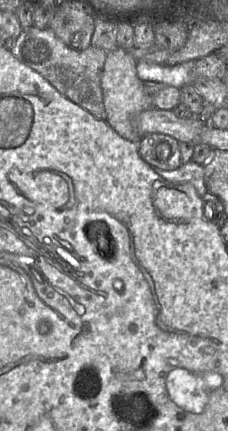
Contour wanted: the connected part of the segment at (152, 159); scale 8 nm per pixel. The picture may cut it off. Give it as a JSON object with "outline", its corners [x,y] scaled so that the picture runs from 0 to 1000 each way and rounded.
{"outline":[[[724,311],[636,313],[605,329],[614,364],[667,390],[754,397],[798,383],[785,329]]]}

